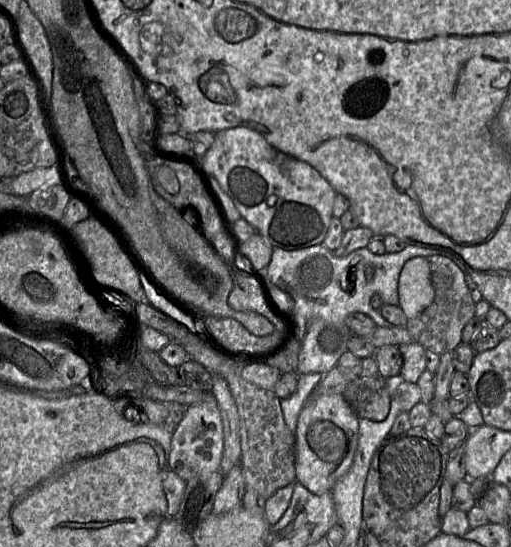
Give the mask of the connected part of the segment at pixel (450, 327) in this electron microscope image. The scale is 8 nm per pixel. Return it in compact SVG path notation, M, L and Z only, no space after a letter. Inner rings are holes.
M446 253L427 257L430 264L431 281L435 291L433 302L413 319L408 319L405 329L414 342L421 344L426 351L437 354L452 352L462 344L464 326L475 314L476 303L465 282L465 274Z

